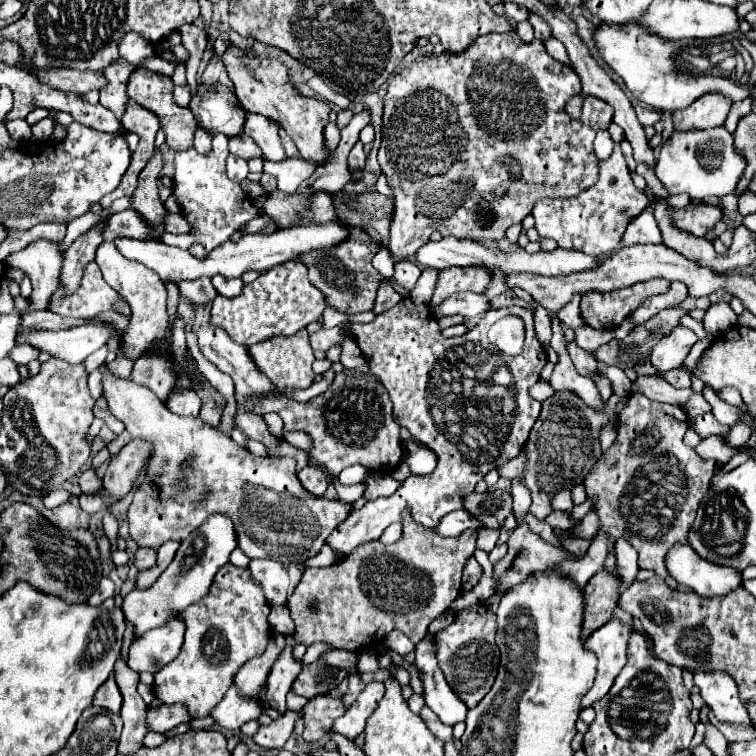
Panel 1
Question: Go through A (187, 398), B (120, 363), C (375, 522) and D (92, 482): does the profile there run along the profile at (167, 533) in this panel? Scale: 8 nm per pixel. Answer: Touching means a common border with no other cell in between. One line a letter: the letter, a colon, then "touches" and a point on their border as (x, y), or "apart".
A: touches (178, 414)
B: touches (116, 374)
C: touches (337, 525)
D: apart

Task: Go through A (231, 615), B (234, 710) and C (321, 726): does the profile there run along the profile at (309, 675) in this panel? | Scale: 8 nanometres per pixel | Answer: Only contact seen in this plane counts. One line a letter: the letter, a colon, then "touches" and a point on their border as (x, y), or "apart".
A: apart
B: apart
C: touches (319, 695)

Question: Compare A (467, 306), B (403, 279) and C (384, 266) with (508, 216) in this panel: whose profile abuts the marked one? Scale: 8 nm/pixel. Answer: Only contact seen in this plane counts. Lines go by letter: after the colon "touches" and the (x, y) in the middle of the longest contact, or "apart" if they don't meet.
A: apart
B: touches (404, 259)
C: touches (390, 255)

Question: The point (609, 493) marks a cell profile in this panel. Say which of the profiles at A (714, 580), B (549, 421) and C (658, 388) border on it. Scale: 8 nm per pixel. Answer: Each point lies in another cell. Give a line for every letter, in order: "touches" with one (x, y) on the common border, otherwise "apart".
A: touches (666, 563)
B: touches (593, 467)
C: touches (657, 400)

